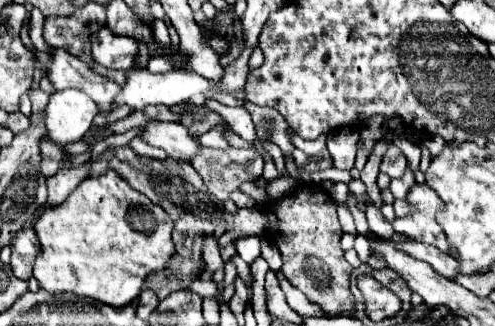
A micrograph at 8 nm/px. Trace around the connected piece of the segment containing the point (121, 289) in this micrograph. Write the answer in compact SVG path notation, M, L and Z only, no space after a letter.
M107 170L97 178L85 178L63 204L51 206L39 214L33 222L33 230L41 244L41 254L33 264L33 276L43 290L55 294L73 292L115 308L131 304L139 296L147 274L165 268L169 258L175 254L171 240L173 222L167 212L153 204L145 194L133 190L115 170Z

